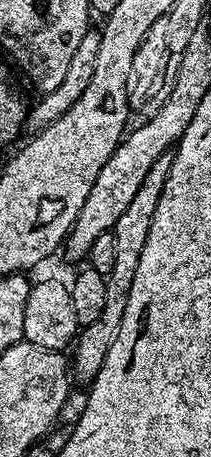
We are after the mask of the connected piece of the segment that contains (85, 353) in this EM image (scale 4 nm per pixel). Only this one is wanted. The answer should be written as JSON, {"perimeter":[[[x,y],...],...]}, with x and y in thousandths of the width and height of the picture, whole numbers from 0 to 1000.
{"perimeter":[[[801,330],[725,357],[716,372],[687,383],[664,416],[630,427],[626,442],[592,453],[588,468],[555,477],[531,501],[550,530],[550,573],[531,582],[531,600],[502,606],[502,648],[493,678],[455,705],[403,711],[346,746],[351,788],[341,779],[341,814],[389,845],[422,842],[455,827],[474,801],[493,801],[493,783],[512,783],[512,764],[550,748],[550,731],[569,731],[569,705],[588,705],[588,670],[607,670],[607,635],[626,635],[626,608],[645,608],[645,580],[664,573],[664,556],[682,549],[682,530],[701,530],[701,495],[720,495],[720,468],[739,468],[739,449],[758,442],[758,425],[777,425],[777,398],[796,398],[796,381],[815,372],[825,333]]]}

